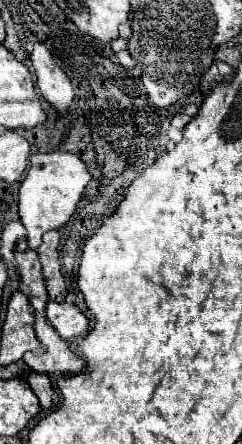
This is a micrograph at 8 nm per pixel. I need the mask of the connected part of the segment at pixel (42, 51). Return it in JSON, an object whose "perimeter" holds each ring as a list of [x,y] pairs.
{"perimeter":[[[35,42],[31,52],[31,62],[37,74],[37,88],[41,90],[43,98],[49,100],[57,110],[65,112],[73,102],[73,86],[67,74],[53,62],[49,48],[43,42]]]}

